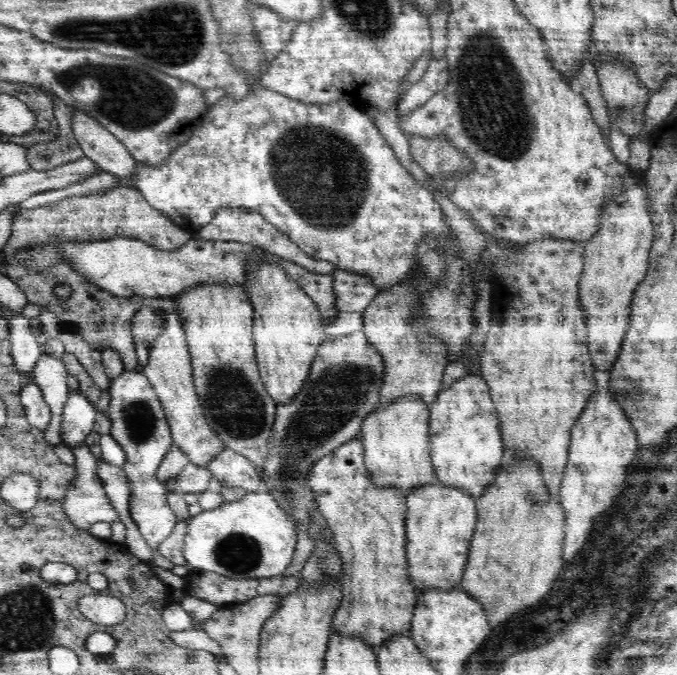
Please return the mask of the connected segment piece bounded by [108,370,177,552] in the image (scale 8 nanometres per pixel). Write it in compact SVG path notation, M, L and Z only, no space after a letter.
M125 370L112 380L109 386L112 435L125 452L126 465L122 466L130 487L130 514L138 525L142 537L156 552L160 543L170 536L176 526L176 515L169 507L164 483L157 477L157 470L165 454L173 447L170 430L164 409L158 395L143 372Z

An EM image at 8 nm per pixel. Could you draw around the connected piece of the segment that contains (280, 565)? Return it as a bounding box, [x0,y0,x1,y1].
[183,490,297,581]

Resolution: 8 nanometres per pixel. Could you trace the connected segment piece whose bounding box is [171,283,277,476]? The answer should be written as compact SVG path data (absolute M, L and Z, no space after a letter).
M202 283L171 297L175 309L184 320L183 329L193 368L195 391L210 428L224 441L226 447L252 461L261 476L271 439L271 428L277 404L270 397L257 365L253 340L253 306L247 292L240 285Z

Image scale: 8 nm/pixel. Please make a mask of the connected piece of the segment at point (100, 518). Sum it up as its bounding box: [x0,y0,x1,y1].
[62,443,119,531]

